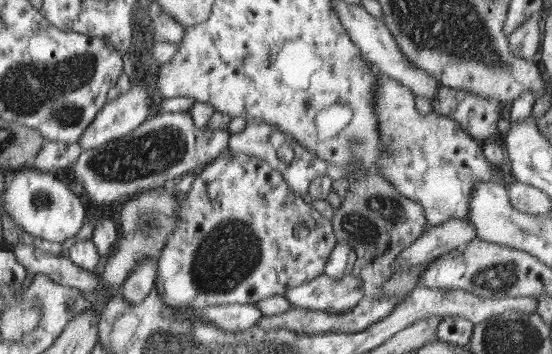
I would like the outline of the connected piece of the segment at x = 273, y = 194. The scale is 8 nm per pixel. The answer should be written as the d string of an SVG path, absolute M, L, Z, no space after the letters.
M225 150L204 166L184 195L179 224L158 256L154 288L162 294L163 302L182 310L255 304L322 276L326 261L336 247L332 224L296 193L280 172L257 156Z

